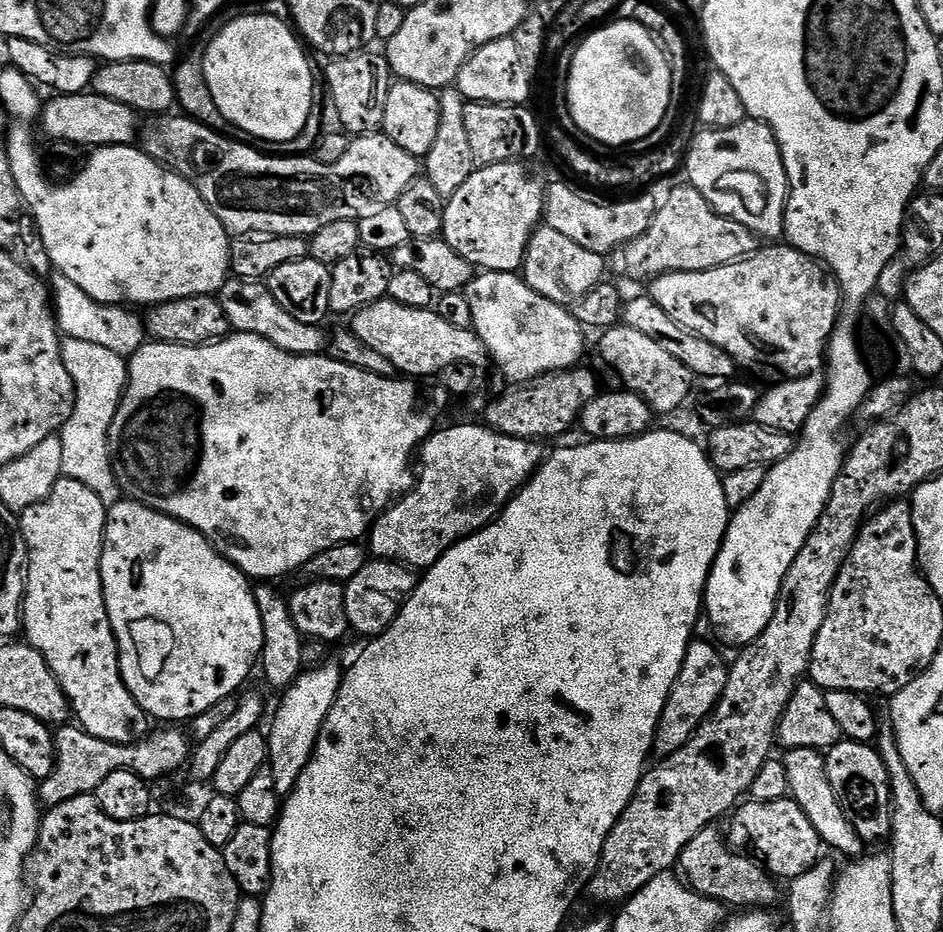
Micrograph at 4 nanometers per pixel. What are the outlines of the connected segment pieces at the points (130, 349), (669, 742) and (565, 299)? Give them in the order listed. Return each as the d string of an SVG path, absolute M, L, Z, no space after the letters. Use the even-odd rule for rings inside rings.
M56 272L51 280L50 303L61 337L78 338L81 342L91 342L106 350L114 350L114 354L125 358L131 358L145 344L146 333L143 319L139 315L135 316L132 313L135 311L131 307L98 302L90 298L90 294L83 292L75 282L70 282L70 278L66 278L66 274L61 272Z
M693 639L686 650L682 670L668 695L662 718L656 727L655 755L663 758L674 754L702 726L702 722L712 715L716 703L722 698L728 681L729 661L720 657L721 649L708 640Z
M541 226L528 243L522 275L530 290L542 294L556 304L571 306L585 296L595 284L605 279L604 268L606 272L605 257L578 246L578 242L566 238L559 230Z

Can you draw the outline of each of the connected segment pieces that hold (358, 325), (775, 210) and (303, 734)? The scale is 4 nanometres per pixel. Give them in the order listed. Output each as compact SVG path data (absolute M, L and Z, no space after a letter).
M385 298L361 308L359 312L351 317L351 320L351 332L362 342L366 342L366 346L371 346L374 350L378 350L378 354L390 358L390 362L394 362L397 373L408 378L417 378L416 376L436 378L448 368L477 366L476 364L486 360L484 343L481 342L480 335L475 330L472 328L461 330L458 326L450 326L450 322L445 322L432 308L402 306L398 302Z
M746 118L738 126L700 130L686 152L687 179L719 216L742 222L757 237L776 242L784 236L788 175L776 135L760 120Z
M331 662L302 671L288 688L283 689L280 705L272 716L272 729L267 729L268 762L266 767L274 774L274 790L281 798L287 798L294 790L302 770L312 757L314 746L320 737L322 726L338 698L342 668Z

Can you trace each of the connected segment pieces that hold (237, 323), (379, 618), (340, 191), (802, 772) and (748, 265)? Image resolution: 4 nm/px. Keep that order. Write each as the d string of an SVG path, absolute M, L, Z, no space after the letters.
M229 278L220 288L218 299L222 310L226 313L229 329L260 336L266 342L278 346L278 350L286 350L295 356L318 356L329 347L330 336L319 324L303 324L298 322L270 294L267 283L258 280L242 280Z
M369 559L368 563L354 574L344 585L344 605L349 629L353 633L371 638L380 636L392 626L394 618L412 596L418 583L418 576L413 569L402 564L395 564L392 560Z
M165 114L149 119L149 124L142 128L142 151L152 160L177 172L198 194L202 194L202 202L214 210L218 222L233 237L259 234L265 236L302 236L312 237L322 226L330 226L330 222L356 220L356 199L377 200L380 206L395 205L407 188L421 175L422 164L417 157L406 154L402 146L394 143L389 136L373 134L355 137L348 145L348 153L333 164L323 164L308 156L263 156L256 147L248 142L229 140L220 136L204 124L191 120L183 114Z
M787 750L783 753L782 759L786 766L786 779L790 782L791 799L796 800L798 806L802 806L806 818L810 818L814 830L818 830L821 841L827 847L829 844L834 851L848 856L844 858L859 858L865 855L866 845L854 830L854 826L850 826L834 794L834 786L830 786L824 758L825 753L818 750Z
M764 247L747 260L718 266L714 270L667 272L654 276L647 285L647 295L652 297L655 304L662 306L662 310L666 310L666 314L670 314L670 318L674 318L678 326L718 346L741 369L765 364L766 367L781 372L779 375L784 378L820 372L828 354L828 344L832 341L832 335L842 316L840 285L819 260L813 260L797 248Z

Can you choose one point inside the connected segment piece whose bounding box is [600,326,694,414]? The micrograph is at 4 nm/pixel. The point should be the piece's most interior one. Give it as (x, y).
(648, 370)

